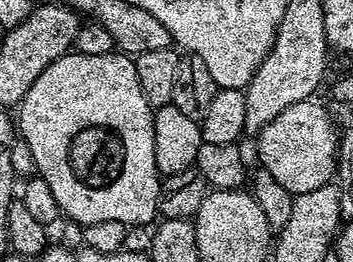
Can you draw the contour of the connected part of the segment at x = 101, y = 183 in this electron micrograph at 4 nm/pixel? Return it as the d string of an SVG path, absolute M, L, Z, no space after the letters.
M122 51L105 55L67 53L37 75L37 83L29 87L29 95L17 106L17 129L33 151L38 176L49 183L60 214L82 226L116 220L126 227L147 227L156 220L161 174L153 155L154 118L150 103L141 95L134 60Z

